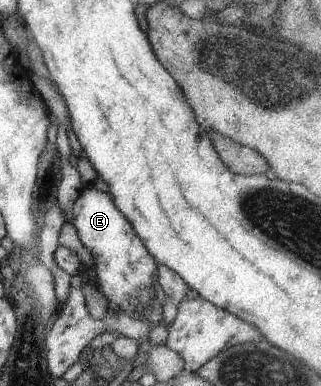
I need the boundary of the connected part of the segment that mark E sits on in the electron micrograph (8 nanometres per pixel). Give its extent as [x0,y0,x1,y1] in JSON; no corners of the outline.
[71,184,157,317]

